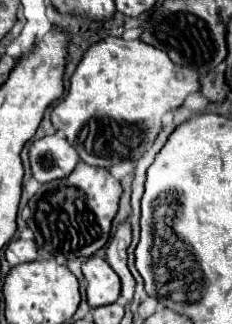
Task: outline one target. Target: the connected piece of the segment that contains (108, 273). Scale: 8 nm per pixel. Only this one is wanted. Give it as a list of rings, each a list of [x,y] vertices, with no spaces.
[[[91,256],[83,264],[83,276],[87,280],[87,302],[91,308],[113,304],[119,298],[121,282],[113,268],[99,256]]]

